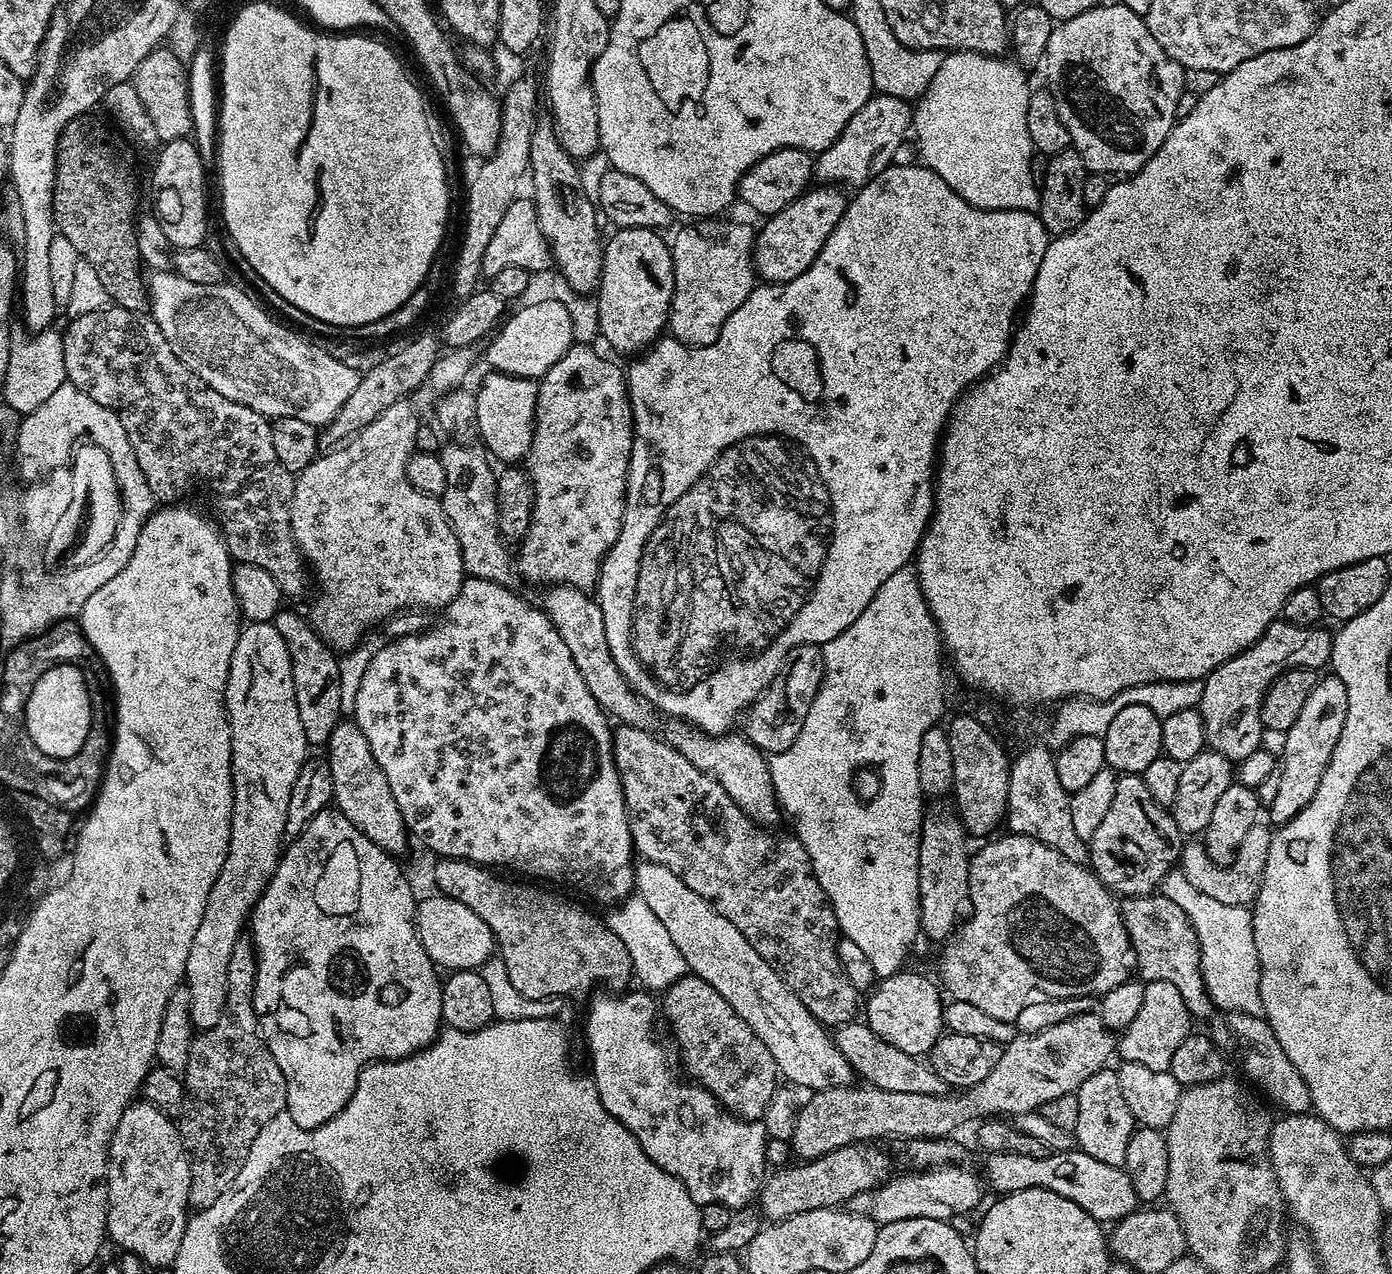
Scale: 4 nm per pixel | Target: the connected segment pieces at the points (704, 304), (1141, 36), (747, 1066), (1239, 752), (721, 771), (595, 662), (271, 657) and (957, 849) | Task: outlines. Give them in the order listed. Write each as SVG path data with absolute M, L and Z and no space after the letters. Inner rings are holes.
M732 224L725 232L717 236L707 236L696 228L684 228L676 237L671 237L670 247L674 262L674 294L672 309L668 311L668 327L671 339L684 345L685 349L705 348L710 346L722 334L722 326L726 326L726 318L750 298L753 288L757 287L758 277L752 267L752 245L754 228L748 224Z
M1104 2L1099 8L1086 10L1086 14L1078 14L1074 18L1057 23L1050 34L1050 42L1046 42L1042 61L1043 68L1045 80L1043 83L1054 98L1054 106L1058 106L1058 118L1062 118L1062 126L1066 126L1066 130L1070 130L1071 147L1075 148L1076 153L1080 155L1082 162L1088 167L1089 173L1131 174L1140 171L1141 166L1156 153L1158 146L1162 146L1162 142L1166 142L1173 124L1177 121L1178 98L1186 91L1184 86L1185 69L1176 60L1171 60L1166 54L1166 50L1162 50L1162 46L1158 46L1158 42L1154 42L1154 34L1150 34L1147 19L1134 14L1134 10L1127 8L1123 2L1116 2L1116 4Z
M685 974L675 984L670 985L663 993L662 1016L668 1019L672 1027L672 1036L676 1039L676 1048L680 1051L679 1063L684 1063L683 1071L688 1071L687 1079L705 1088L714 1099L719 1102L725 1112L739 1116L741 1120L763 1121L766 1106L770 1106L770 1098L774 1098L778 1087L778 1073L774 1058L770 1058L770 1050L762 1046L762 1038L734 1014L734 1006L714 990L706 982L699 980L697 976Z
M1277 618L1264 631L1262 638L1258 638L1258 642L1244 648L1234 658L1222 662L1222 666L1218 666L1211 674L1204 677L1204 689L1198 711L1204 723L1204 739L1207 747L1233 762L1250 758L1250 754L1254 754L1254 750L1262 747L1263 740L1260 739L1266 736L1266 729L1262 722L1262 702L1268 687L1290 668L1320 670L1323 664L1325 667L1332 658L1332 637L1333 633L1327 632L1324 626L1313 626L1311 628L1294 626L1289 620Z
M680 727L684 728L676 728L673 730L672 736L670 735L672 747L677 748L695 768L711 776L713 780L717 780L722 786L722 790L726 790L726 794L730 794L730 798L734 798L736 805L751 820L761 826L769 826L768 824L776 824L782 820L782 812L776 802L776 791L772 785L765 753L760 753L751 744L751 742L753 743L751 739L745 738L743 735L740 737L728 734L717 739L720 740L717 744L711 744L708 741L711 739L697 734L691 727Z
M552 586L545 592L548 593L544 596L542 611L548 615L558 634L562 634L562 642L566 642L567 649L574 656L574 666L578 666L578 674L582 674L582 682L586 682L590 694L594 694L596 701L613 721L620 720L616 722L624 726L643 725L645 701L621 674L610 654L600 605L587 591L580 588Z
M245 623L238 634L238 643L234 645L234 655L230 657L230 674L226 678L226 694L224 695L224 708L228 711L228 721L232 731L232 821L230 822L230 846L226 862L222 862L222 870L210 890L210 898L206 898L206 914L202 914L202 922L194 934L194 942L190 942L190 958L186 958L186 970L183 983L190 990L190 1018L193 1029L203 1030L218 1026L218 1018L224 1013L224 1003L228 993L228 971L230 970L230 954L234 954L234 942L245 931L246 921L251 917L252 909L256 907L256 899L264 893L264 888L276 872L282 855L282 843L285 839L286 809L290 807L290 790L294 790L294 781L302 770L304 761L309 759L310 745L306 734L302 734L302 721L298 719L298 702L294 702L294 674L290 666L290 650L286 650L286 642L282 642L282 634L278 634L275 623L266 624Z
M951 807L940 808L937 812L925 811L918 850L920 927L923 935L932 940L947 941L972 911L972 903L968 901L968 843L970 840L964 831L964 824Z

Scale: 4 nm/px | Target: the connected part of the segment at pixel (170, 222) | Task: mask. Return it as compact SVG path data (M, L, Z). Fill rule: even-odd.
M191 139L167 141L159 149L156 169L152 172L152 188L156 191L154 214L166 230L173 249L199 248L208 232L208 200L204 197L204 164Z

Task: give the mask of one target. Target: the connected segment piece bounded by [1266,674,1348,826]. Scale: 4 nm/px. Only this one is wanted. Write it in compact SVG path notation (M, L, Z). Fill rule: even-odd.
M1335 674L1321 675L1317 679L1314 690L1306 698L1298 719L1288 732L1283 733L1284 753L1278 756L1278 770L1282 774L1279 789L1272 804L1267 805L1266 816L1273 825L1289 824L1318 794L1318 782L1322 782L1322 774L1326 774L1326 766L1334 754L1334 746L1338 746L1338 738L1342 738L1342 726L1346 726L1346 686Z

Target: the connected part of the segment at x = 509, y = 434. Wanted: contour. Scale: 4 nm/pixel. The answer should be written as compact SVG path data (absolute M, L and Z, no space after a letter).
M489 371L489 376L480 384L480 389L475 389L476 398L476 418L474 421L475 431L480 431L479 443L497 461L503 462L505 465L512 466L517 462L523 461L528 455L530 446L532 445L532 431L536 425L536 399L538 398L539 383L535 379L526 377L508 376L506 373Z

